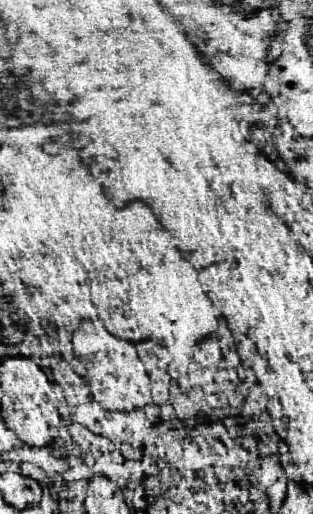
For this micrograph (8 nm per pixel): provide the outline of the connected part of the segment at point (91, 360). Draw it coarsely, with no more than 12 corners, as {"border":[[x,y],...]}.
{"border":[[100,323],[72,333],[92,397],[104,411],[138,411],[150,379],[132,343]]}

